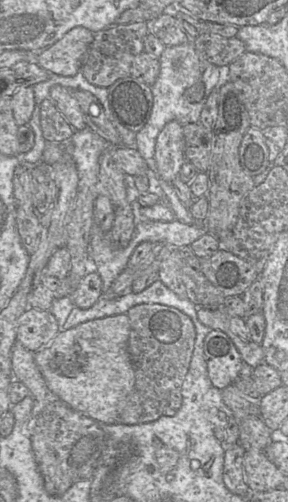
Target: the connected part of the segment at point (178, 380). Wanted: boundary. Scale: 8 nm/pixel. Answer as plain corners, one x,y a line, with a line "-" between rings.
141,304
130,308
126,315
130,323
128,352
135,373
135,385
124,399
115,423
144,424
158,420
164,412
161,402
168,400
174,390
181,391
192,359
196,334
192,320
173,307

